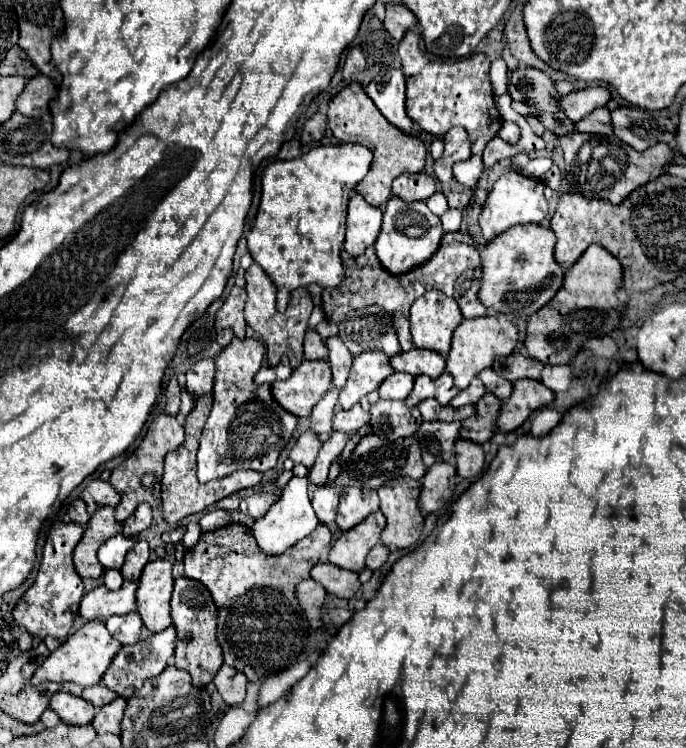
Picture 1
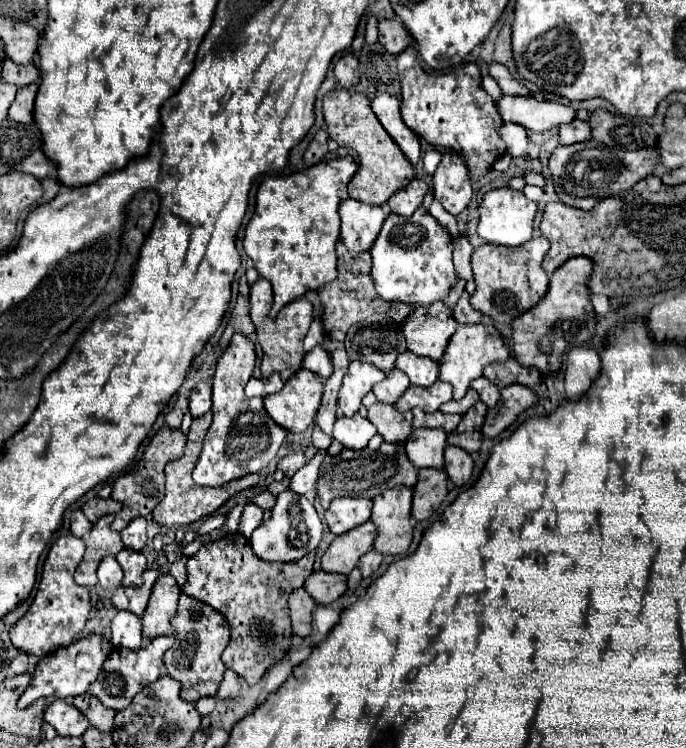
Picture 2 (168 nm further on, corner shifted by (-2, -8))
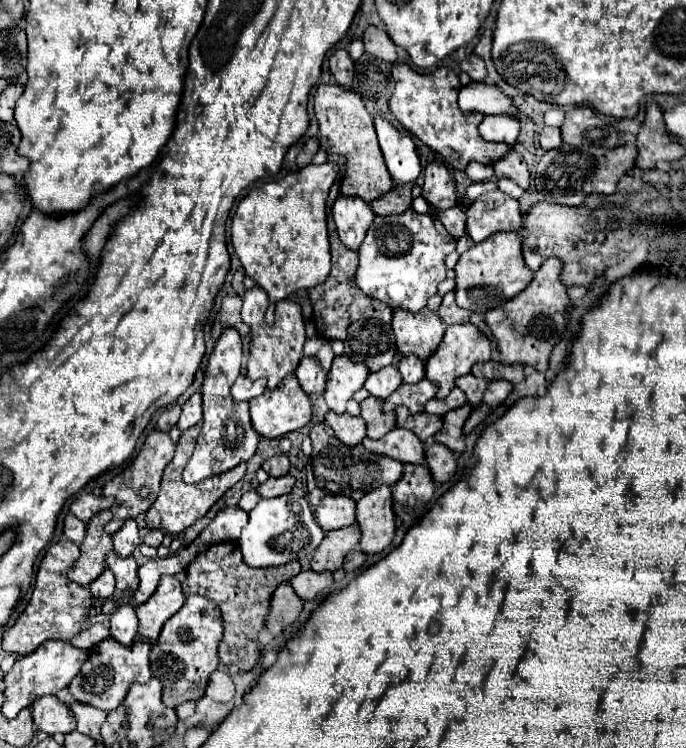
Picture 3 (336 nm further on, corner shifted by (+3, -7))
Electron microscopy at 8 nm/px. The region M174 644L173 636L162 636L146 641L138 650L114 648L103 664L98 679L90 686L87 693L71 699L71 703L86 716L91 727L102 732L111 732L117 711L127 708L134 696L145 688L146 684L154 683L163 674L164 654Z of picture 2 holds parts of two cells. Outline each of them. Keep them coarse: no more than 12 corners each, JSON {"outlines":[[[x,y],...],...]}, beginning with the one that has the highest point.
{"outlines":[[[173,636],[114,648],[87,693],[115,711],[163,674]],[[91,696],[70,700],[91,727],[111,732],[117,711]]]}

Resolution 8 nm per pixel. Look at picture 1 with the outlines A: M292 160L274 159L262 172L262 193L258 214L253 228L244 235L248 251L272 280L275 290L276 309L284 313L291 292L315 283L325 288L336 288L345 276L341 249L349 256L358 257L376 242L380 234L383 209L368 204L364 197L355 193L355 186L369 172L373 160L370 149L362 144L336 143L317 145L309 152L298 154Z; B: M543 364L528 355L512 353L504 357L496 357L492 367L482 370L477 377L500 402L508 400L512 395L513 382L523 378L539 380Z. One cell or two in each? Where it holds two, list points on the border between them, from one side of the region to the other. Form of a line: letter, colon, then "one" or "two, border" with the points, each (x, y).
A: two, border (355, 193), (347, 202), (343, 248)
B: two, border (492, 367), (498, 375), (512, 383)

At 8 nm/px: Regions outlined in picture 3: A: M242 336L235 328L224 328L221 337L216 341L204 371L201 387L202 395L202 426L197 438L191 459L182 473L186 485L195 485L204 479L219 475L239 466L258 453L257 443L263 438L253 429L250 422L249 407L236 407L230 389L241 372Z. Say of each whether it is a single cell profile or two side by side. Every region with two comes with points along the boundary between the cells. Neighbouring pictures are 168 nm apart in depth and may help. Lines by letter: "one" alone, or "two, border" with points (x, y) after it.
A: one

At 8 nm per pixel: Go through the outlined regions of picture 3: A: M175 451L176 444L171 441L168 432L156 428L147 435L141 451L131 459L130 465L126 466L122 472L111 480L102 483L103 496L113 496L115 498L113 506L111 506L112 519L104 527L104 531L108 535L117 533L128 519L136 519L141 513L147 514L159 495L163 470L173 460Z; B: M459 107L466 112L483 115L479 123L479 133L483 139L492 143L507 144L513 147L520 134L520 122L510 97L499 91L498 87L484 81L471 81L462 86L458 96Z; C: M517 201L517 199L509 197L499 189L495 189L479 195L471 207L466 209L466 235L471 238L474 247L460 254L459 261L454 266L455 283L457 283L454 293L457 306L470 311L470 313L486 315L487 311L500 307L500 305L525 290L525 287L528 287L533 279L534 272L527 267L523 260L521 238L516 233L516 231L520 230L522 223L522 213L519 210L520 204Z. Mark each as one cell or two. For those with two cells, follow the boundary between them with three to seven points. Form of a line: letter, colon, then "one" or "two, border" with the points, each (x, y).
A: one
B: two, border (483, 116), (494, 113), (507, 113), (515, 116)
C: two, border (515, 232), (504, 231), (494, 233), (483, 241), (474, 244)

